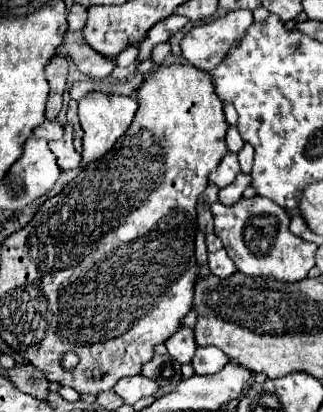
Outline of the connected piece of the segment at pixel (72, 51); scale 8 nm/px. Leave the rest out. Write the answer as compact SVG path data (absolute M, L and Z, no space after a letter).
M67 31L63 47L65 47L65 53L71 57L71 61L75 63L75 67L91 79L103 79L115 67L115 61L105 59L85 43L81 31Z

